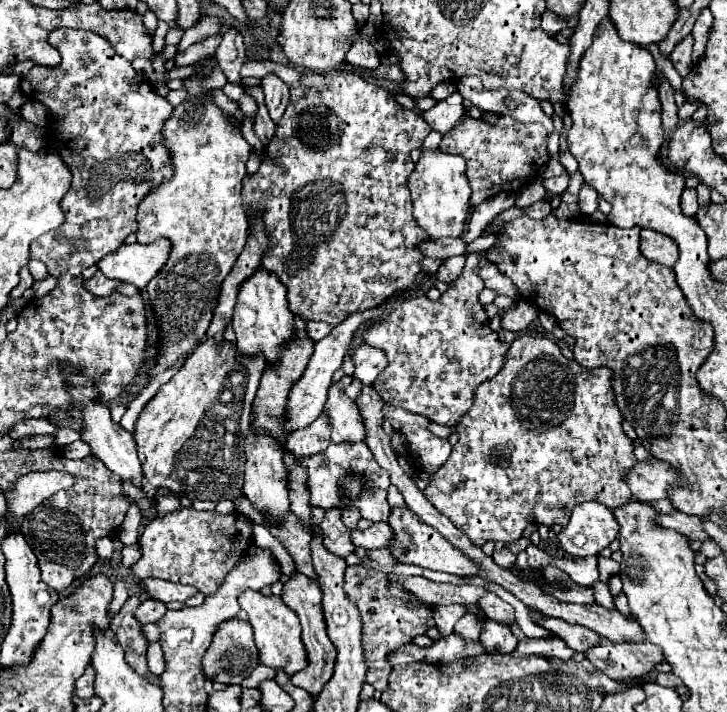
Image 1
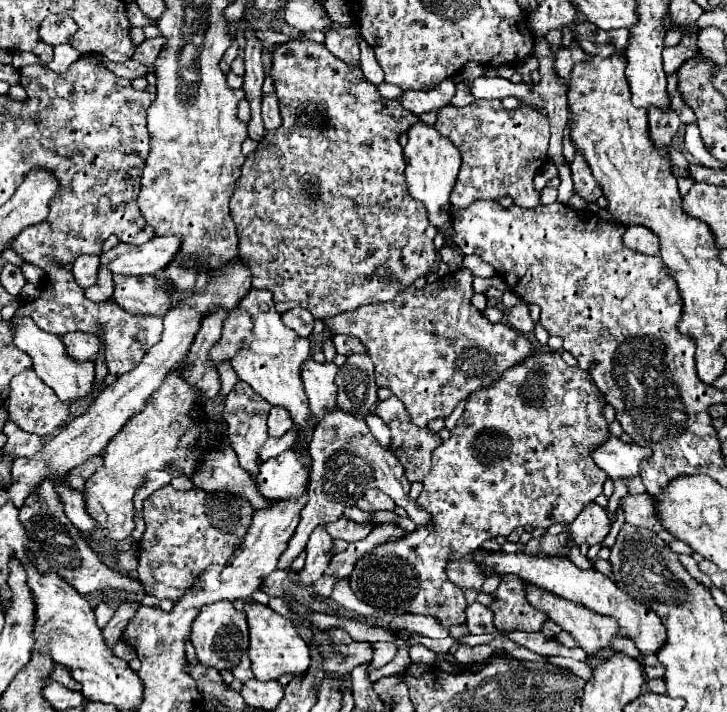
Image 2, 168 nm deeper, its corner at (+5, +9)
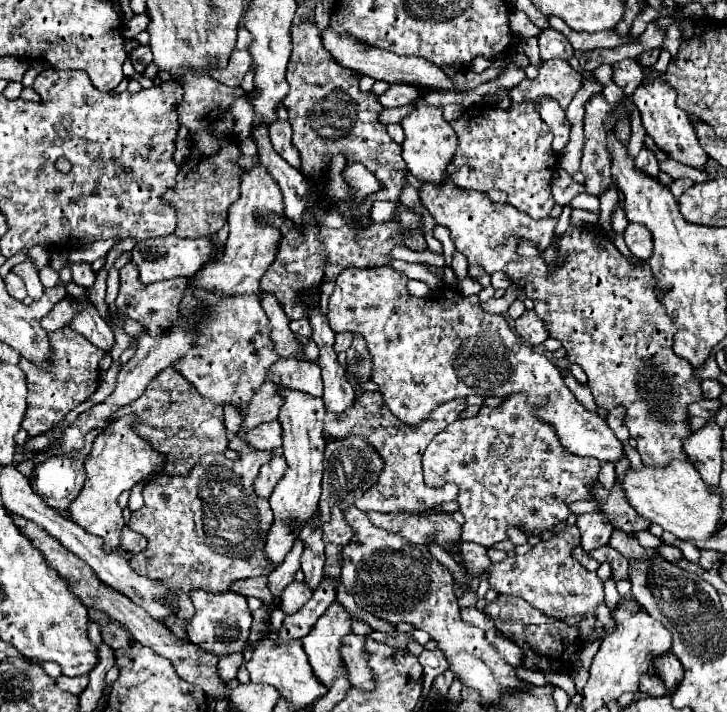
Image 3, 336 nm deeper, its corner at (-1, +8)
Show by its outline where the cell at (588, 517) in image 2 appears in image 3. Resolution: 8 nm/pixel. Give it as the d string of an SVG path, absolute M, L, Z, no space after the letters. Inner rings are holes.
M596 512L596 514L580 514L576 526L580 528L582 534L582 548L596 550L604 544L608 544L610 534L612 534L612 524L606 518L606 514Z

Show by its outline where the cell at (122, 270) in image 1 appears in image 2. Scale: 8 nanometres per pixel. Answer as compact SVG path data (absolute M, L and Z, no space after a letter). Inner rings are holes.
M152 237L152 241L140 245L140 247L134 247L134 245L116 245L114 249L106 251L100 255L100 263L106 265L112 273L120 273L120 275L154 275L156 271L164 269L166 265L172 263L172 259L176 257L180 249L180 237Z

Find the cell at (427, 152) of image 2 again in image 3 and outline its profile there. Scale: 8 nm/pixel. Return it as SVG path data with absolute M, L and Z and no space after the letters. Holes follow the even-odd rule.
M418 98L412 114L408 118L404 118L400 124L406 134L406 140L402 144L402 148L404 148L402 158L404 158L410 174L414 174L422 182L442 186L442 182L446 178L446 168L452 162L452 158L456 154L456 146L458 146L458 138L456 138L452 126L442 118L442 110L428 106L422 98Z

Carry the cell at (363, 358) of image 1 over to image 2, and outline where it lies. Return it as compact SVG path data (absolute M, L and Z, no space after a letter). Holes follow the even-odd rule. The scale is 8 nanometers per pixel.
M334 335L332 341L334 341L334 347L336 347L336 353L340 353L340 355L364 353L364 347L362 347L362 343L356 337L350 337L350 335Z

